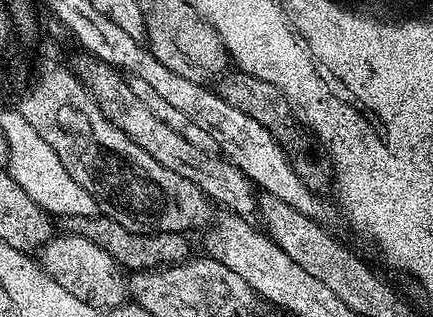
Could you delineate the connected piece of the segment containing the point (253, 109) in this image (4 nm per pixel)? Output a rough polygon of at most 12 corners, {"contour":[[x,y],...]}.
{"contour":[[230,70],[216,91],[276,138],[300,182],[322,194],[334,166],[272,82]]}

